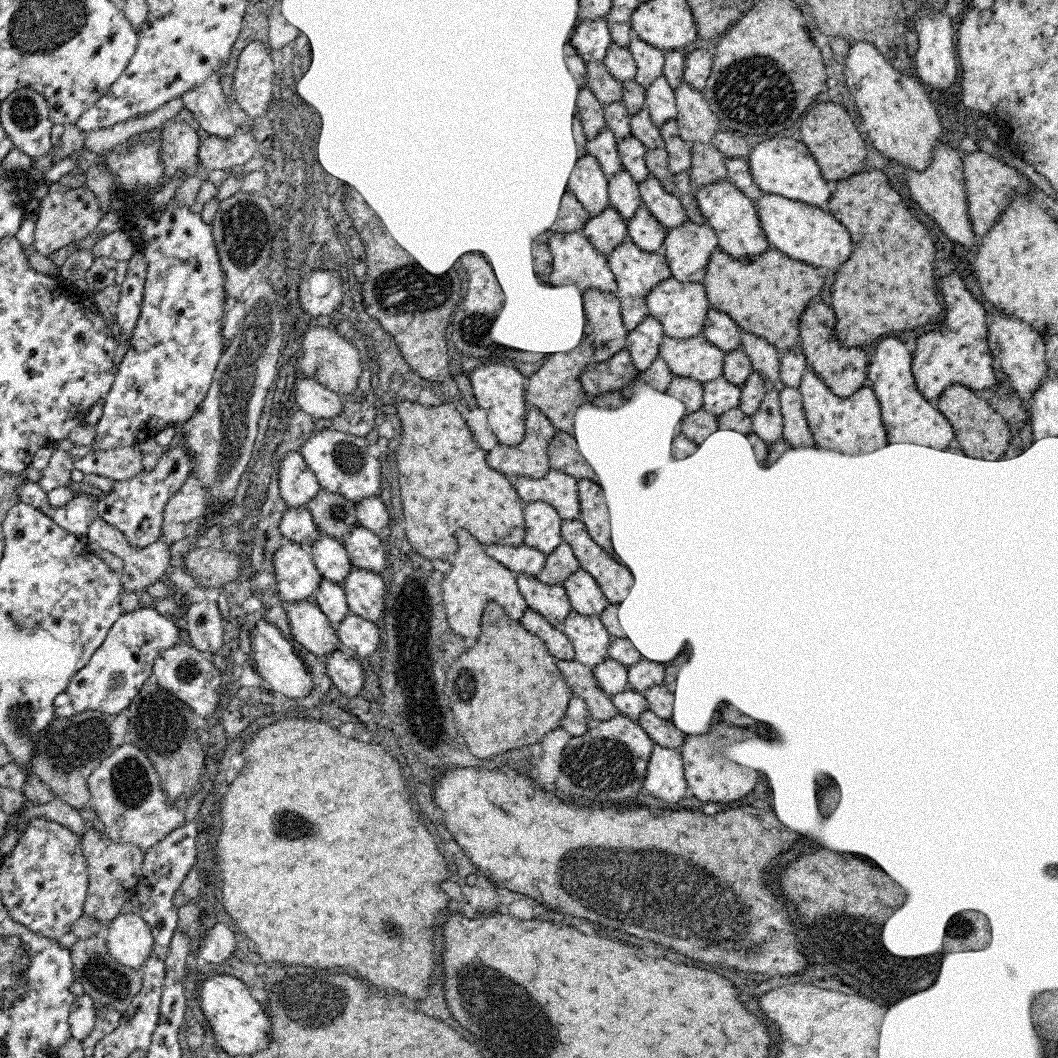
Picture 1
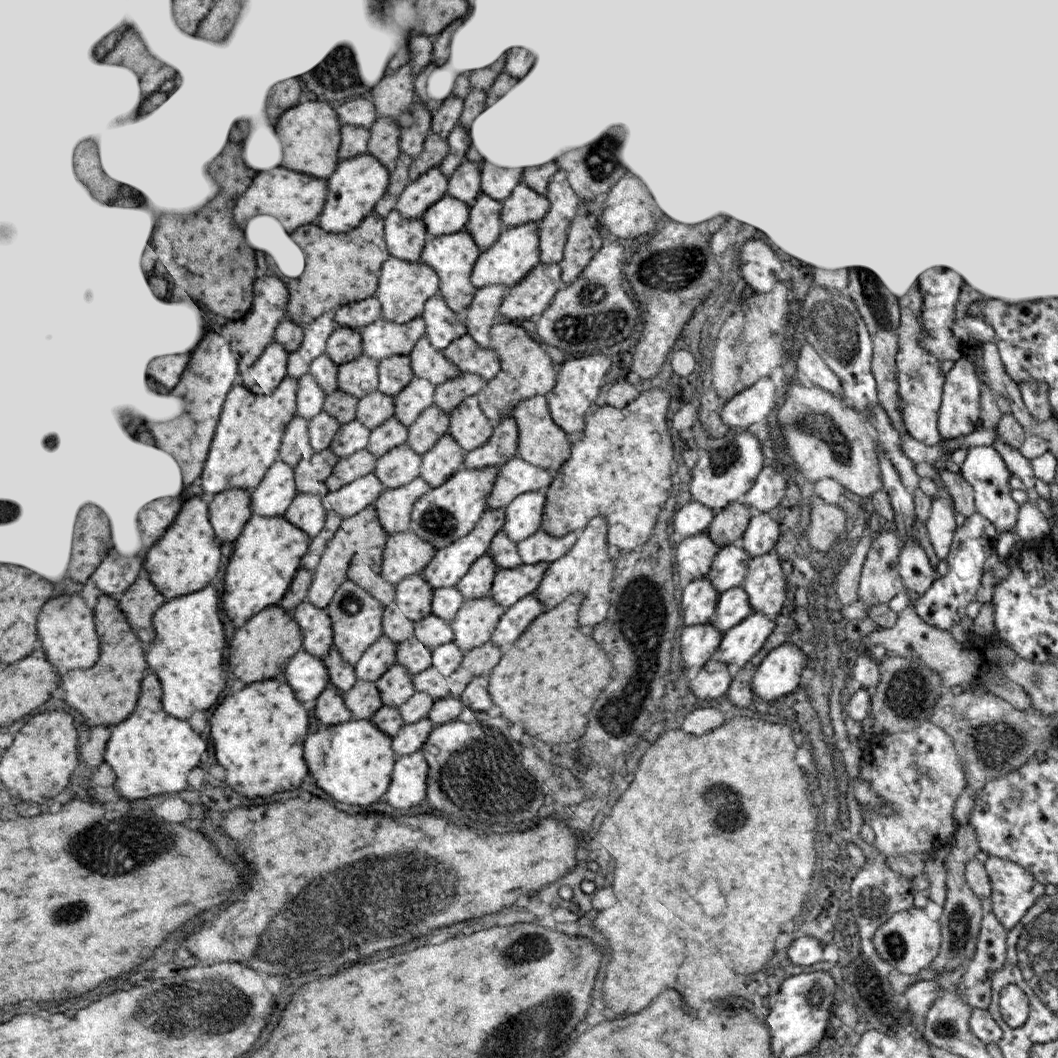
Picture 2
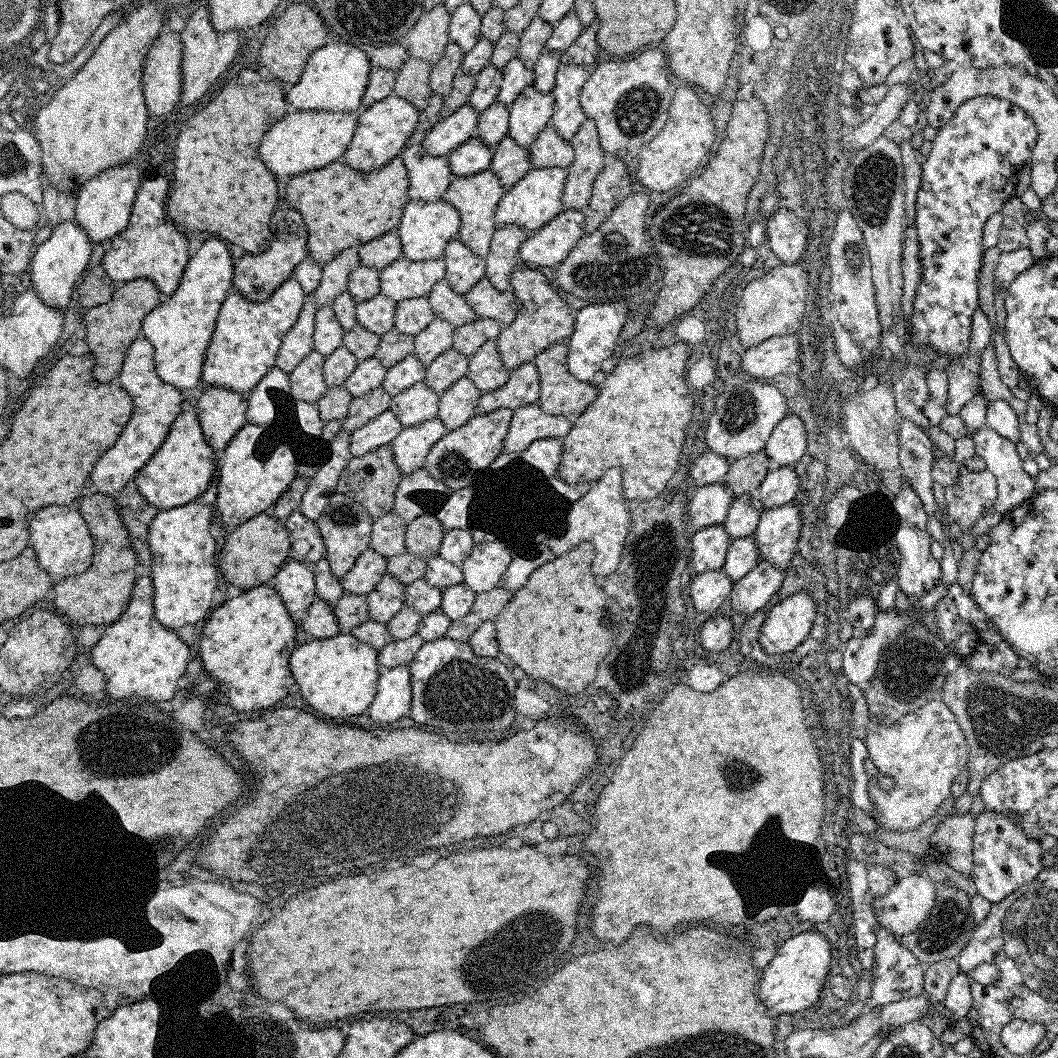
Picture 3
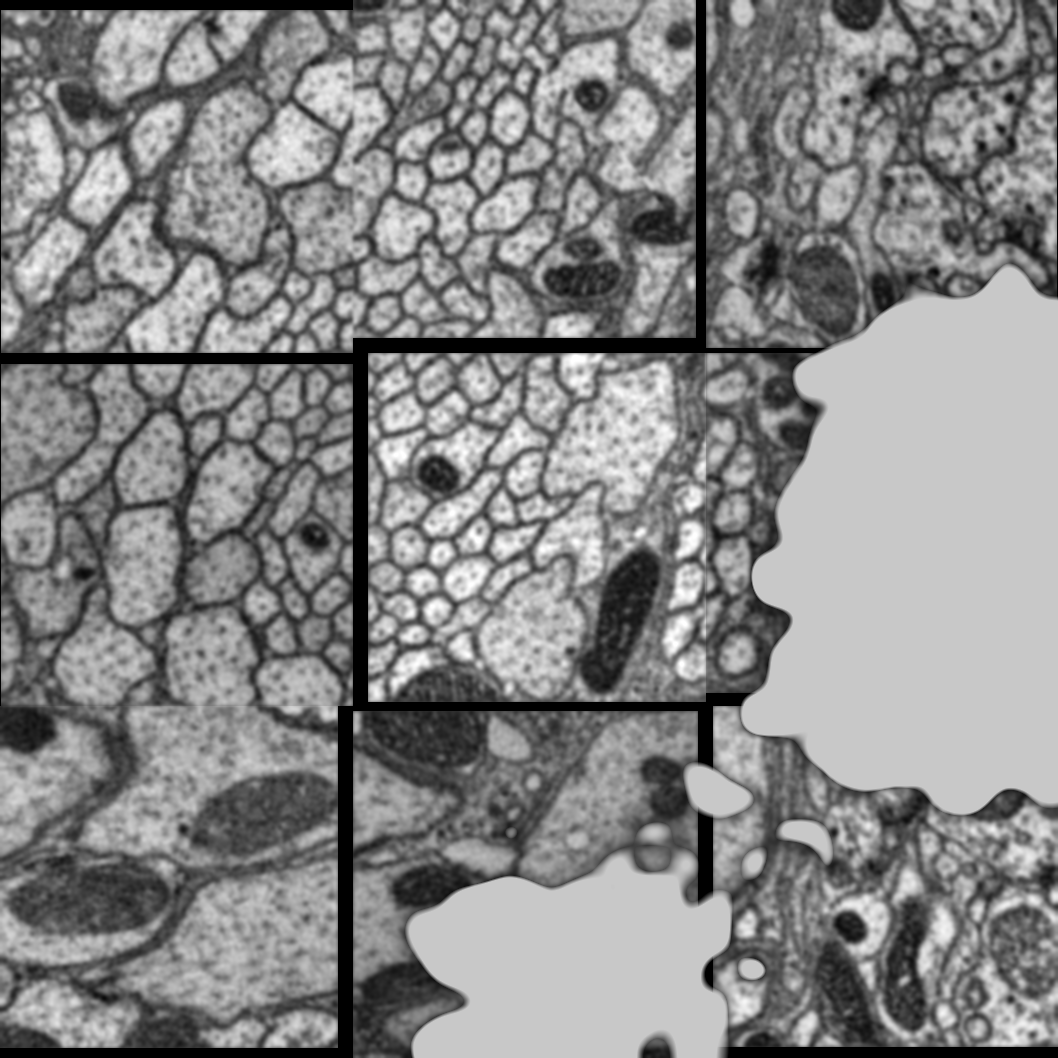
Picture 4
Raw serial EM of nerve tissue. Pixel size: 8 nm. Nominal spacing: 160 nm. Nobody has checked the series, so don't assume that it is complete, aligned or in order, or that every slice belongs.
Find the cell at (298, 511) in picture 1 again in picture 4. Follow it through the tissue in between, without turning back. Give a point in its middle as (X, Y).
(732, 514)

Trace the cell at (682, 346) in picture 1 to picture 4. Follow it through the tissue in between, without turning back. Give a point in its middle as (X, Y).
(374, 277)

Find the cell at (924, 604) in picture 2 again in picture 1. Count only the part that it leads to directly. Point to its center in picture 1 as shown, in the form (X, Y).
(136, 505)

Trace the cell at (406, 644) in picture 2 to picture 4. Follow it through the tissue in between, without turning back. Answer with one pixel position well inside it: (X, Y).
(385, 577)

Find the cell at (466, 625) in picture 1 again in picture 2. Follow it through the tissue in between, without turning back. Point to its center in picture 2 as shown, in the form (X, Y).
(587, 569)

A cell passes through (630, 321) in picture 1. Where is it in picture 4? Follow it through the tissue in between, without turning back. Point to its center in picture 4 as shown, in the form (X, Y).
(451, 202)

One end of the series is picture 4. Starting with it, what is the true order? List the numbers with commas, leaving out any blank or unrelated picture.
4, 2, 3, 1

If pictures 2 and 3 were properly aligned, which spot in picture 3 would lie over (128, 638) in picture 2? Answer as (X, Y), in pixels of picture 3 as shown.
(105, 547)

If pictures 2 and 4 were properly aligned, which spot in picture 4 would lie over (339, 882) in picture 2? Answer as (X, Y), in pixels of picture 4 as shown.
(272, 782)

